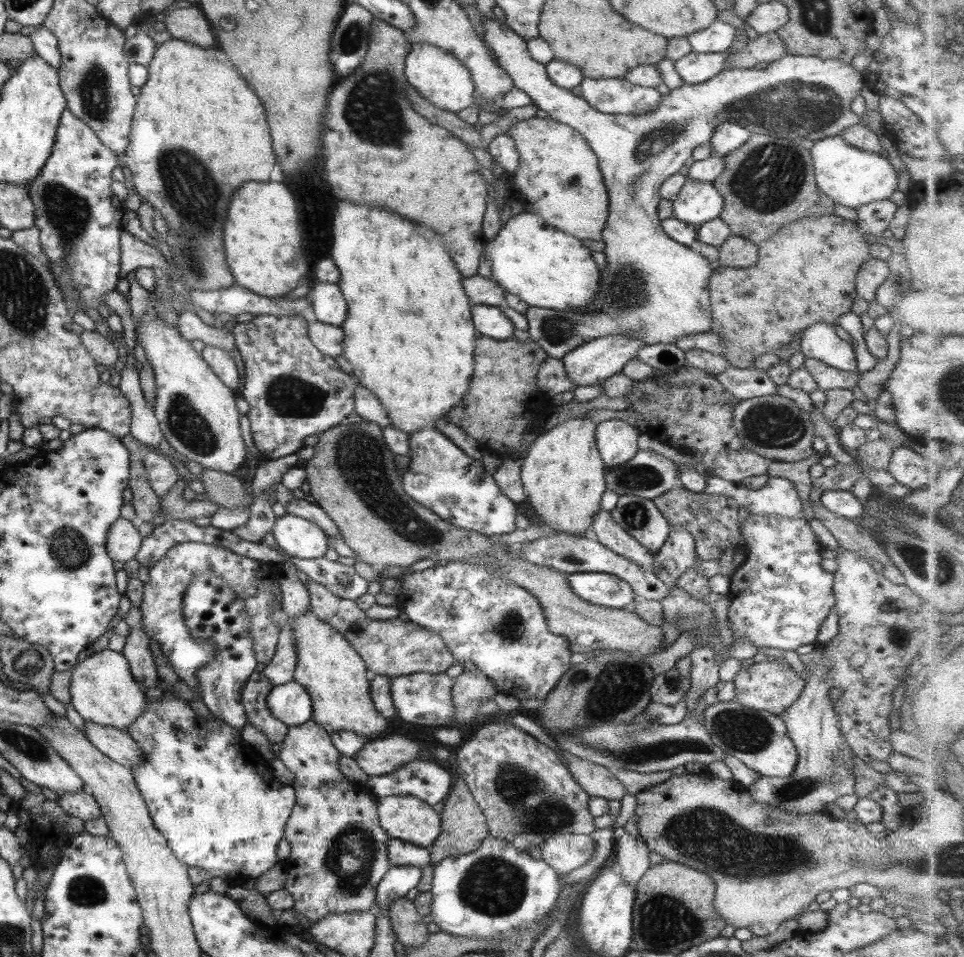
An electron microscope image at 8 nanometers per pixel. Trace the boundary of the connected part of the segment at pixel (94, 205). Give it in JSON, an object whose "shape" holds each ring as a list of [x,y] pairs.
{"shape":[[[66,108],[61,113],[59,117],[58,127],[56,130],[56,134],[54,136],[53,146],[51,146],[51,150],[49,150],[49,156],[47,156],[45,160],[45,164],[41,166],[41,172],[37,174],[37,178],[29,182],[26,192],[28,193],[29,198],[31,199],[31,204],[33,205],[33,216],[35,217],[34,225],[39,229],[39,246],[41,250],[43,250],[43,254],[45,254],[47,258],[47,263],[49,264],[49,270],[51,270],[52,277],[54,278],[54,282],[57,284],[60,292],[62,293],[62,298],[64,304],[72,304],[78,307],[78,310],[82,310],[86,312],[82,307],[97,307],[101,306],[101,302],[103,302],[103,294],[105,292],[109,292],[109,290],[113,290],[115,288],[115,284],[117,284],[117,280],[119,277],[119,256],[120,256],[120,246],[119,246],[119,235],[121,231],[121,215],[123,212],[111,205],[111,195],[112,192],[110,190],[109,184],[111,184],[111,170],[115,168],[118,164],[118,160],[116,154],[113,151],[107,149],[107,147],[103,146],[95,133],[81,120],[75,118],[71,112],[69,112]]]}

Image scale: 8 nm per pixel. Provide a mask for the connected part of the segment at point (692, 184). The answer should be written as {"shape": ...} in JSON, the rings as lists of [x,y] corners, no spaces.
{"shape":[[[686,177],[672,201],[672,216],[681,222],[698,226],[717,218],[723,210],[723,197],[710,182]]]}

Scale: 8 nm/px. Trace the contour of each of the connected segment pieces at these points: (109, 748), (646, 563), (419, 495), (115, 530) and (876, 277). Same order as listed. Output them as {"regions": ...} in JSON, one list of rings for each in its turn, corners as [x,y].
{"regions":[[[[83,720],[83,734],[101,754],[125,768],[135,768],[141,762],[141,749],[125,730]]],[[[597,510],[591,520],[591,535],[599,538],[599,543],[615,554],[633,560],[644,570],[650,570],[653,564],[655,553],[647,551],[640,546],[625,530],[621,530],[618,524],[612,519],[609,512]]],[[[426,426],[413,432],[409,438],[409,462],[407,471],[401,475],[401,486],[413,500],[421,506],[433,511],[442,521],[451,526],[459,526],[469,533],[483,534],[487,537],[500,536],[513,532],[515,527],[516,503],[511,502],[495,484],[492,476],[487,474],[481,461],[469,458],[461,449],[457,448],[443,434]]],[[[119,517],[110,525],[105,542],[105,552],[112,561],[127,562],[137,554],[141,539],[136,524]]],[[[870,257],[861,263],[855,275],[856,296],[871,303],[875,298],[875,290],[889,275],[887,260]]]]}

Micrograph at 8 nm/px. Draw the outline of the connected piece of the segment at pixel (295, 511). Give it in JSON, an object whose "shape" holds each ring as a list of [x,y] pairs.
{"shape":[[[291,496],[285,504],[285,512],[293,516],[304,518],[317,526],[325,537],[329,539],[341,539],[340,533],[334,526],[333,521],[321,510],[321,507],[305,501],[300,497]]]}

